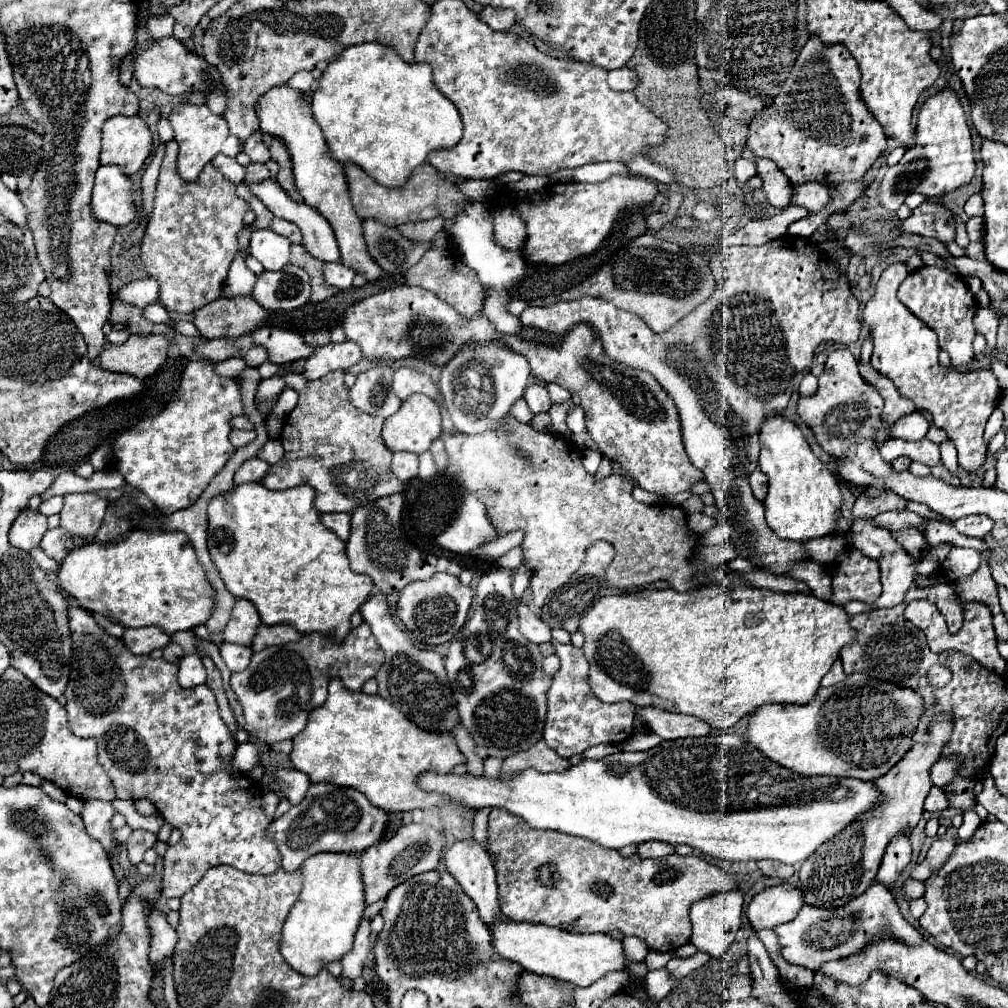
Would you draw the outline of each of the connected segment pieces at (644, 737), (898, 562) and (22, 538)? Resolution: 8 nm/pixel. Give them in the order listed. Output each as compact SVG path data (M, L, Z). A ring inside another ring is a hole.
M638 733L622 743L622 751L646 751L660 743L662 739L656 733Z
M856 519L854 525L852 525L850 541L852 541L852 545L854 545L858 551L862 551L866 557L878 561L878 565L880 565L880 581L882 581L884 591L882 591L882 595L878 597L878 603L872 603L872 605L868 605L868 603L858 603L858 601L846 603L844 609L846 609L848 615L866 613L866 611L880 609L880 607L894 607L894 605L902 603L902 599L904 599L908 587L914 583L914 579L916 579L920 573L932 573L932 571L936 571L936 569L944 563L944 559L948 557L948 553L950 553L950 547L948 547L946 543L940 543L940 545L932 545L932 547L928 549L928 553L926 553L922 559L910 559L910 555L904 551L904 547L900 547L900 545L896 543L896 539L892 537L892 533L890 533L888 529L884 529L884 527L878 527L874 519Z
M24 511L12 523L10 545L28 553L30 549L40 547L42 535L46 531L48 531L48 525L46 525L46 517L42 513L38 513L38 511Z

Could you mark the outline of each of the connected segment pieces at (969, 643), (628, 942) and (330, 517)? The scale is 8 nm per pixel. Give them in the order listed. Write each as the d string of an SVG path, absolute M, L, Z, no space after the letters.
M966 603L964 615L964 627L956 635L952 635L950 647L974 657L984 667L990 667L992 671L998 671L1002 675L1004 659L996 649L990 609L982 603Z
M624 937L624 947L626 947L626 957L634 961L644 961L648 955L648 945L640 937Z
M324 513L320 515L320 519L342 541L348 541L348 533L350 533L350 515L348 513Z

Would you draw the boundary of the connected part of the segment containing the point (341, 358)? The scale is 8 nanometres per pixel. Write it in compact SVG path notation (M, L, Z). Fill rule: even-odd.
M354 341L346 343L328 343L314 351L310 359L306 359L306 379L316 381L324 377L330 371L348 371L348 367L356 365L362 359L362 351L358 351L358 345Z

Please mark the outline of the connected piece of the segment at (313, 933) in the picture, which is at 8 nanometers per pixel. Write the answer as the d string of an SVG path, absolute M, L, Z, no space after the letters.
M346 853L312 855L302 863L302 875L304 875L304 887L300 899L290 909L288 919L282 927L280 953L286 959L286 963L300 975L318 975L322 969L326 969L328 963L340 961L352 949L354 933L362 919L364 903L362 903L362 875L358 871L358 855L346 855Z

